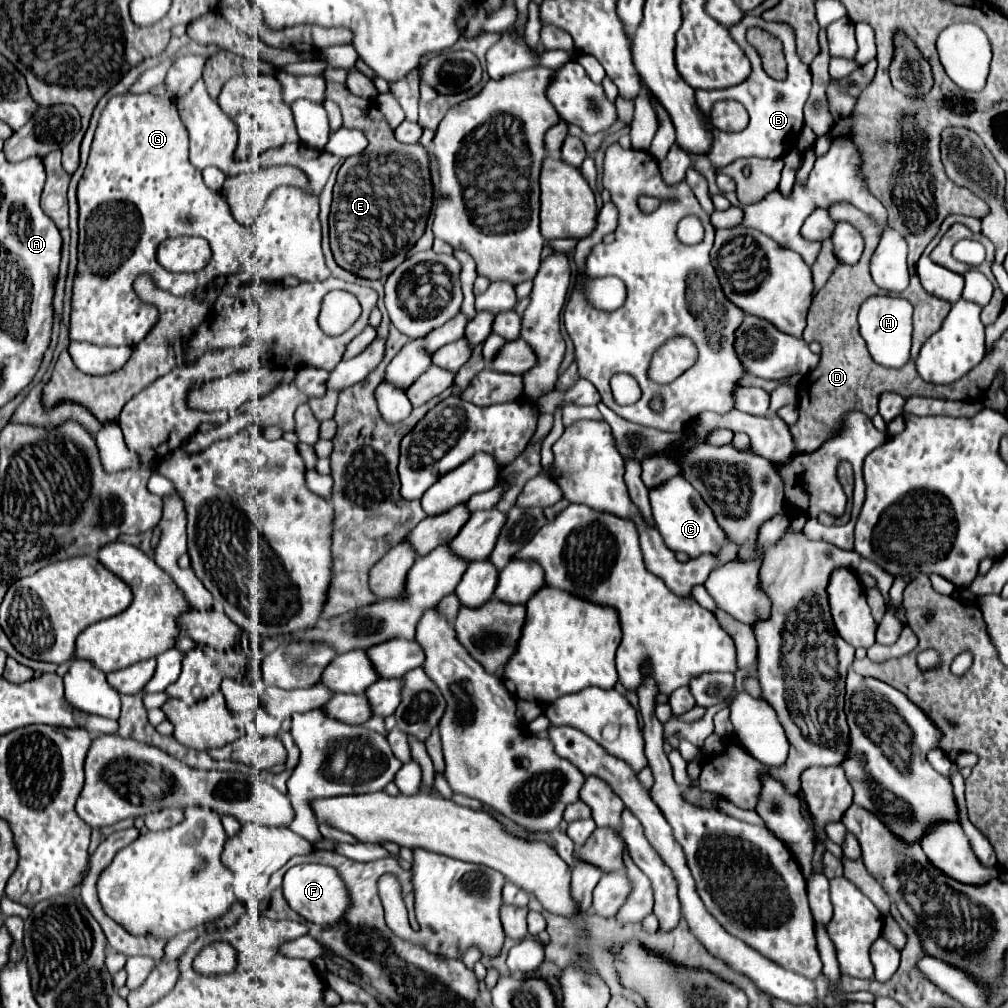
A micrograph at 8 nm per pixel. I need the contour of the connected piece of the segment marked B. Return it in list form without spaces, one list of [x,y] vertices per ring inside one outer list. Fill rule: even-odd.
[[[745,14],[741,22],[733,24],[733,28],[729,28],[731,38],[743,48],[743,52],[749,56],[753,72],[751,76],[727,90],[695,90],[695,100],[699,104],[699,110],[705,116],[711,116],[711,106],[717,100],[737,100],[741,104],[745,104],[747,112],[749,112],[749,126],[741,132],[721,132],[713,126],[713,148],[709,150],[709,160],[713,166],[721,166],[721,164],[729,164],[737,158],[745,158],[745,156],[759,156],[759,158],[781,158],[785,156],[791,146],[797,142],[797,136],[803,128],[803,104],[809,98],[809,90],[811,90],[811,72],[809,66],[805,66],[801,62],[801,58],[797,56],[795,50],[795,34],[791,26],[785,26],[785,22],[765,22],[759,16],[753,14]],[[751,26],[759,26],[767,32],[771,32],[773,36],[777,36],[783,42],[783,50],[785,50],[785,58],[787,58],[787,68],[789,68],[789,76],[785,80],[775,80],[771,78],[763,66],[761,66],[761,58],[755,52],[755,48],[745,40],[745,30]]]

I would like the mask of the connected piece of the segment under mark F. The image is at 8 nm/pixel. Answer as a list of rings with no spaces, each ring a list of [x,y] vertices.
[[[299,864],[289,868],[285,872],[283,888],[285,888],[285,900],[289,902],[289,906],[305,920],[319,926],[335,926],[345,916],[345,910],[351,904],[349,890],[345,890],[345,884],[341,882],[341,876],[337,874],[337,870],[323,864]]]

